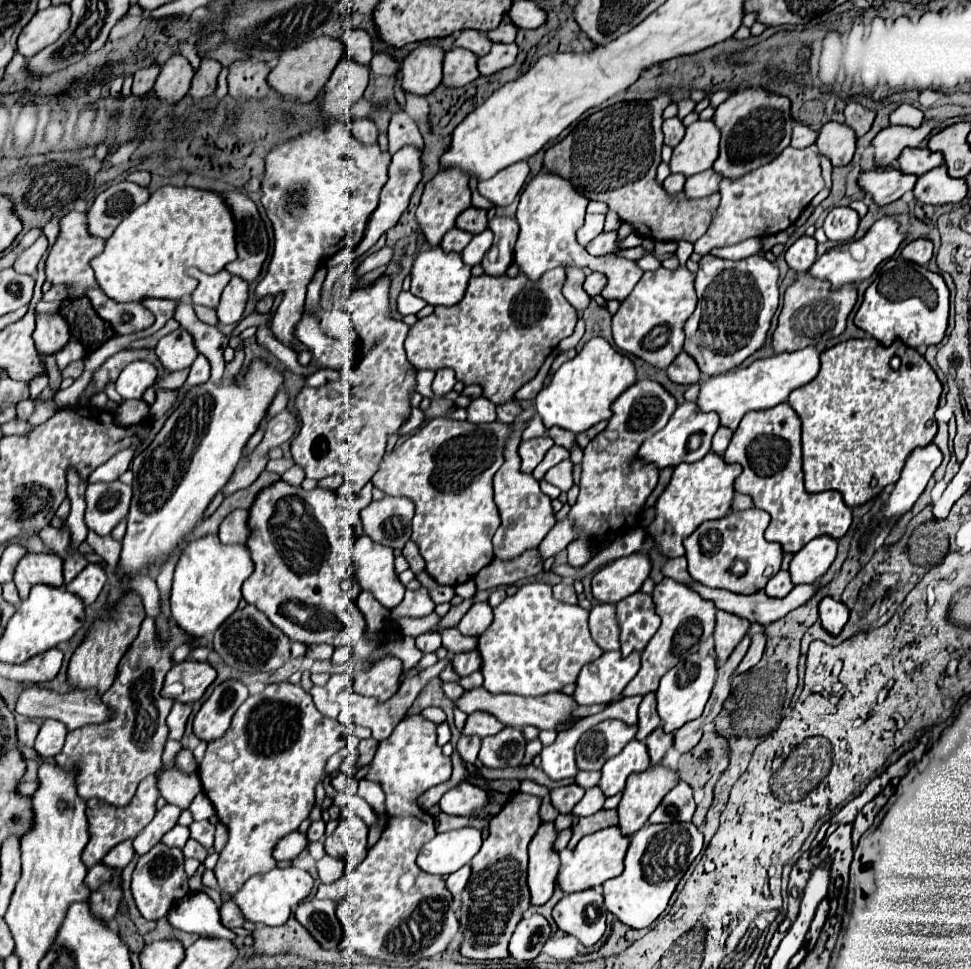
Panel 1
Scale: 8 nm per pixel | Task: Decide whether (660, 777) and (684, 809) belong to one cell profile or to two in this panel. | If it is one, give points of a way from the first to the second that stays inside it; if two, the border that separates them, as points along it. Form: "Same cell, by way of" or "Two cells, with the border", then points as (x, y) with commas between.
Two cells, with the border (648, 822), (652, 812), (661, 804), (664, 796), (669, 794), (670, 790), (681, 781)

